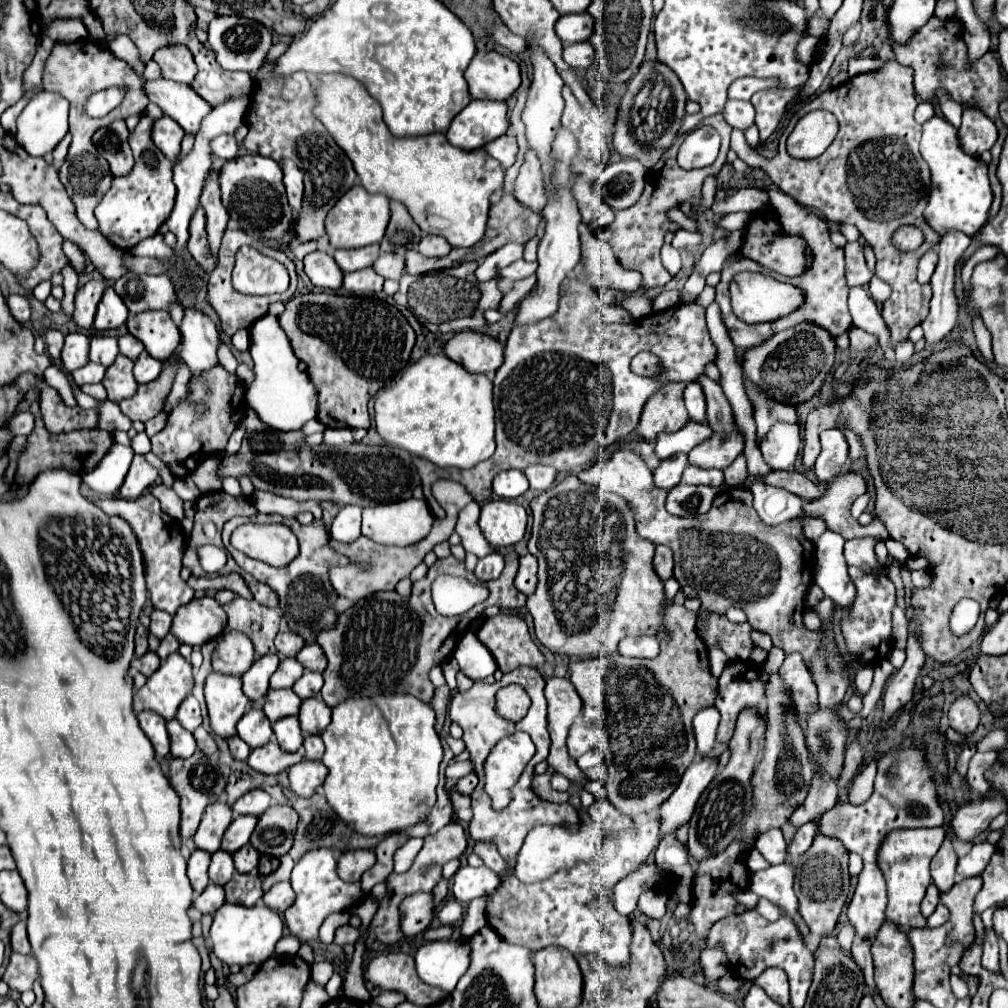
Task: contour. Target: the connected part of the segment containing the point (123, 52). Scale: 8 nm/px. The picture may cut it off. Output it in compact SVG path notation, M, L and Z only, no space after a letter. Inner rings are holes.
M116 37L116 39L112 39L112 41L106 41L108 43L108 49L118 57L118 59L122 59L122 61L126 61L132 69L134 69L134 73L138 73L138 75L142 75L142 71L144 71L144 63L140 61L140 57L138 57L138 47L130 41L130 37Z

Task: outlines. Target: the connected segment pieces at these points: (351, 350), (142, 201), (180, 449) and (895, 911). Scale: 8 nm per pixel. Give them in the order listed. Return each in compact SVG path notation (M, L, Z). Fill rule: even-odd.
M332 291L296 295L286 303L282 315L278 315L280 327L290 339L294 355L308 365L308 375L318 389L318 421L324 427L370 427L368 401L384 385L388 385L408 365L410 351L414 347L414 331L406 317L386 301L368 295L338 295Z
M144 115L136 129L130 133L130 147L134 149L136 165L130 175L114 177L110 191L104 195L100 205L95 208L94 214L98 221L98 231L118 249L132 249L146 237L156 235L158 227L170 217L174 209L176 185L173 183L174 162L164 157L160 149L152 141L152 123L154 119Z
M214 365L214 369L208 369L202 377L192 375L188 381L188 397L168 413L166 427L150 439L152 453L168 465L174 477L190 475L200 461L226 447L230 435L246 413L248 405L244 403L244 393L246 389L240 379L234 373L228 373L222 365Z
M944 827L934 829L896 829L882 841L878 849L878 867L884 873L886 885L888 885L888 907L886 907L886 919L898 925L898 929L908 931L912 927L926 927L926 919L920 913L920 901L926 893L926 887L930 885L930 861L940 849L944 841Z

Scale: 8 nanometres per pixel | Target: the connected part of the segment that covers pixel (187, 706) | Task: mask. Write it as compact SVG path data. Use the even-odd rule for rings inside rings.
M188 695L182 705L178 707L178 713L176 713L176 719L180 721L180 725L188 731L194 731L196 727L202 725L202 715L200 715L200 705L198 701L194 699L194 695Z

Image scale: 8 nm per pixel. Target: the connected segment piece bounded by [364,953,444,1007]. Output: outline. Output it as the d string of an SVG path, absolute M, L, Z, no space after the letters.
M388 953L370 959L364 967L364 979L380 989L402 991L408 1001L432 1007L444 999L444 993L432 985L422 983L416 973L414 957L406 953Z

